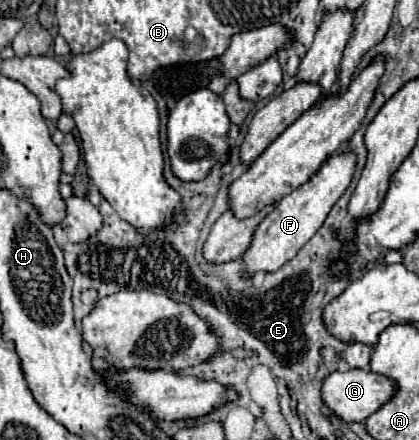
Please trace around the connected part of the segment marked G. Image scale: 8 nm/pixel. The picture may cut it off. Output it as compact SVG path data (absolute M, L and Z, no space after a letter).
M349 369L343 373L335 371L323 379L323 387L321 387L325 407L331 409L345 423L365 421L383 403L387 403L387 399L391 399L393 393L395 393L395 383L391 379L387 379L385 375L371 373L369 369Z

